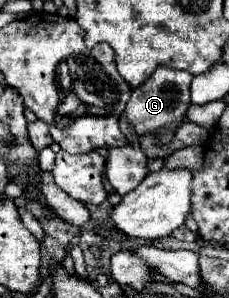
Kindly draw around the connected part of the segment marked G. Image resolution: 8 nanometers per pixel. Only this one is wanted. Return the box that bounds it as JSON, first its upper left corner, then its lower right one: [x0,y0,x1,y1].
[124,65,192,135]

